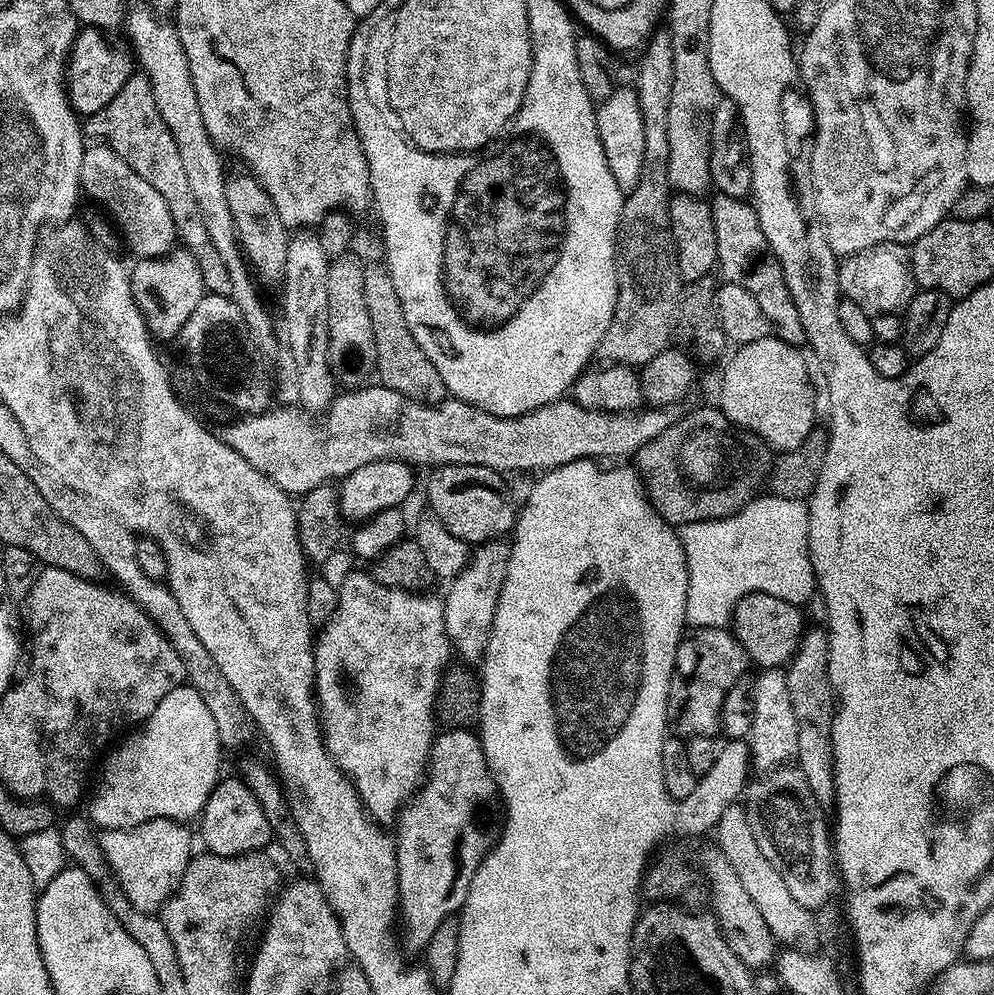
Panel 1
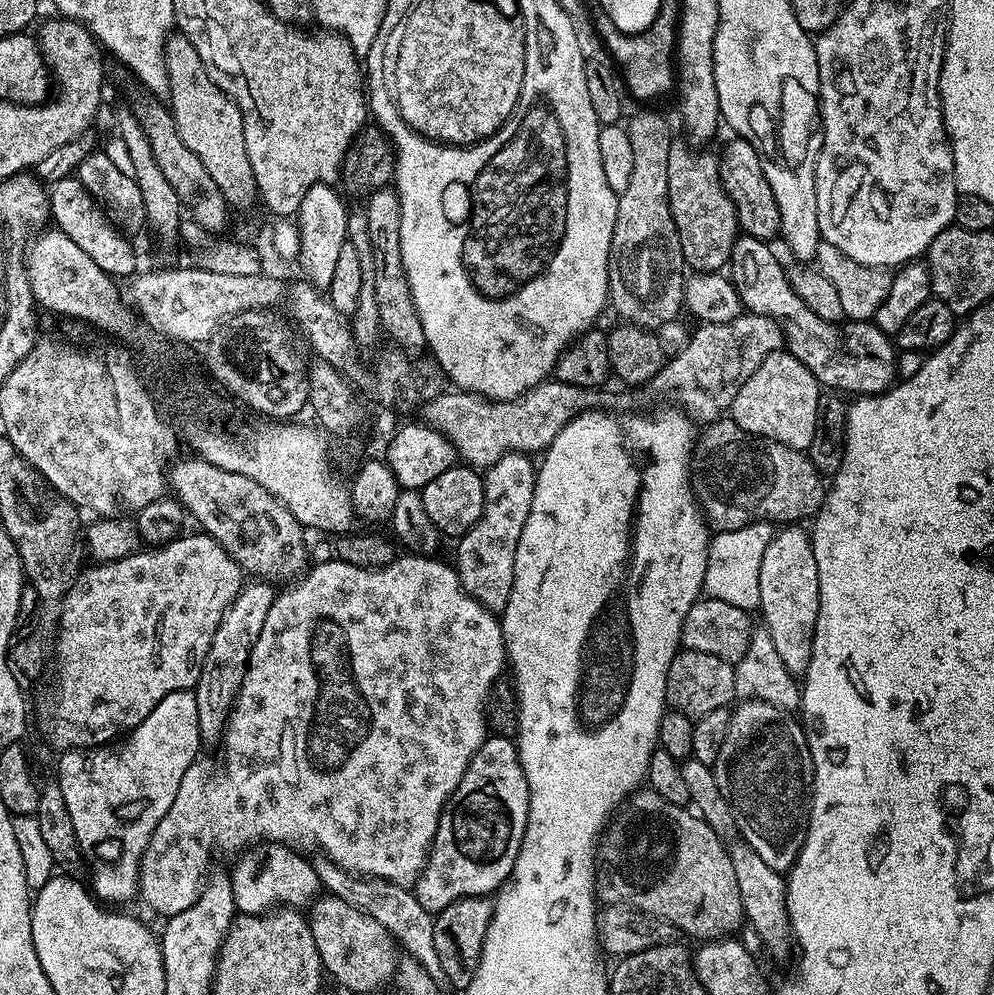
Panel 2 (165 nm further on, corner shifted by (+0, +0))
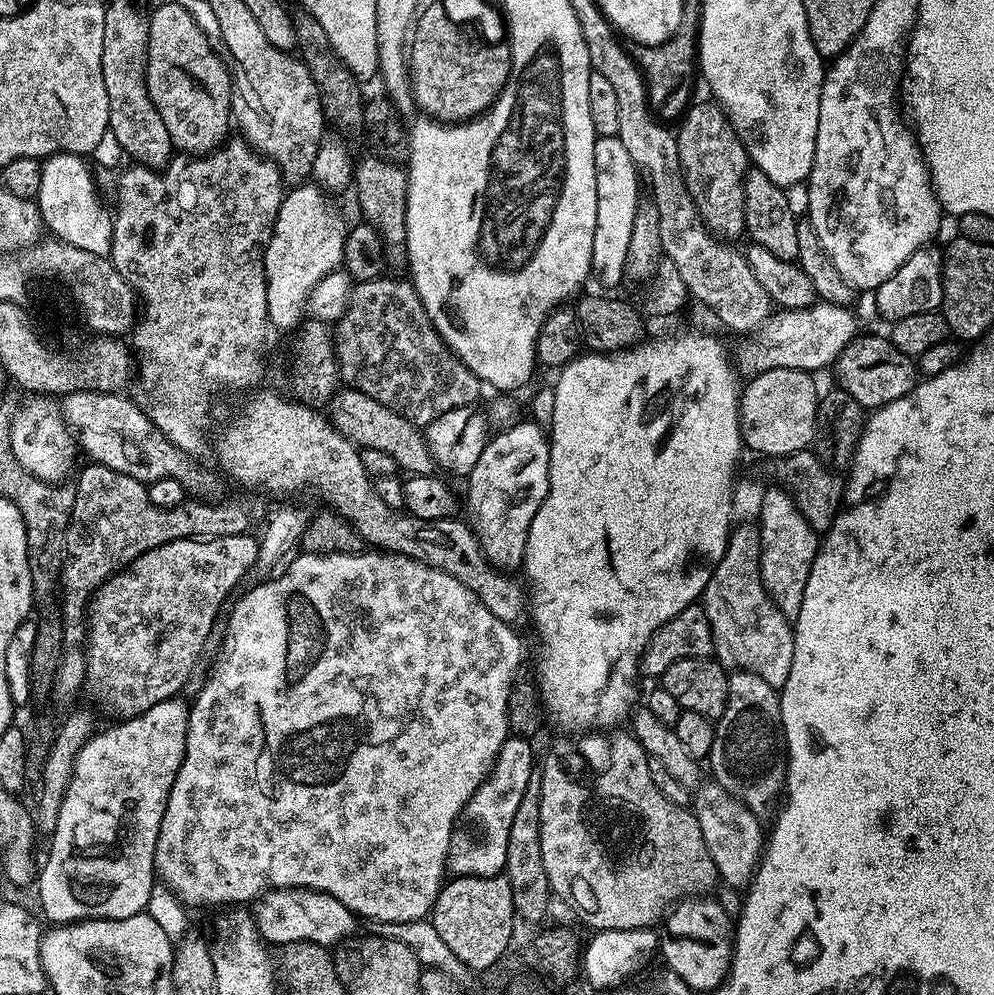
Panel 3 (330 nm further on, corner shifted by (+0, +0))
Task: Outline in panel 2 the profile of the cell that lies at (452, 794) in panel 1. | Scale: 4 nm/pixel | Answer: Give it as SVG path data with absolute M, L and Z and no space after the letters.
M499 734L489 735L474 754L474 758L470 758L470 766L466 766L462 782L458 782L442 810L438 830L428 851L428 861L414 885L418 902L422 902L428 912L435 914L466 896L491 897L508 881L508 876L514 870L527 821L528 783L520 765L516 741Z

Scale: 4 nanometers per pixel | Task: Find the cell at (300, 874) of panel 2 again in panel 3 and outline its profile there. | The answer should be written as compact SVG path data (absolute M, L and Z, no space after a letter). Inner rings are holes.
M273 890L257 899L254 904L256 929L269 946L287 946L294 942L310 942L331 949L347 936L356 932L357 917L353 916L338 898L330 898L325 892L307 890ZM256 907L256 908L255 908Z

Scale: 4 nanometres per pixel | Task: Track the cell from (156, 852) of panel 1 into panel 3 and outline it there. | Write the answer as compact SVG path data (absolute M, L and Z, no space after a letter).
M368 550L363 554L310 554L304 552L300 556L293 555L287 561L288 569L281 576L252 588L232 608L228 616L228 625L222 628L222 639L218 645L220 653L208 672L208 681L200 688L196 701L191 701L188 710L188 729L184 742L184 757L180 763L178 774L174 778L174 786L168 795L168 801L162 814L162 826L158 830L158 842L156 843L156 875L159 883L179 898L189 909L200 908L203 904L220 904L216 906L244 906L249 902L273 891L273 890L307 890L309 892L325 892L330 898L338 898L342 906L352 911L353 916L368 920L377 920L387 926L399 926L402 924L414 924L423 921L429 915L438 898L441 888L446 883L446 869L448 867L448 851L452 832L456 828L461 813L467 807L472 795L482 786L483 782L492 773L492 767L496 765L496 756L500 747L510 735L508 727L508 699L512 683L516 680L517 672L521 671L520 664L520 640L516 637L516 628L511 624L502 622L482 606L482 602L458 578L450 578L437 568L426 566L417 560L411 560L405 556L395 554L377 554Z

